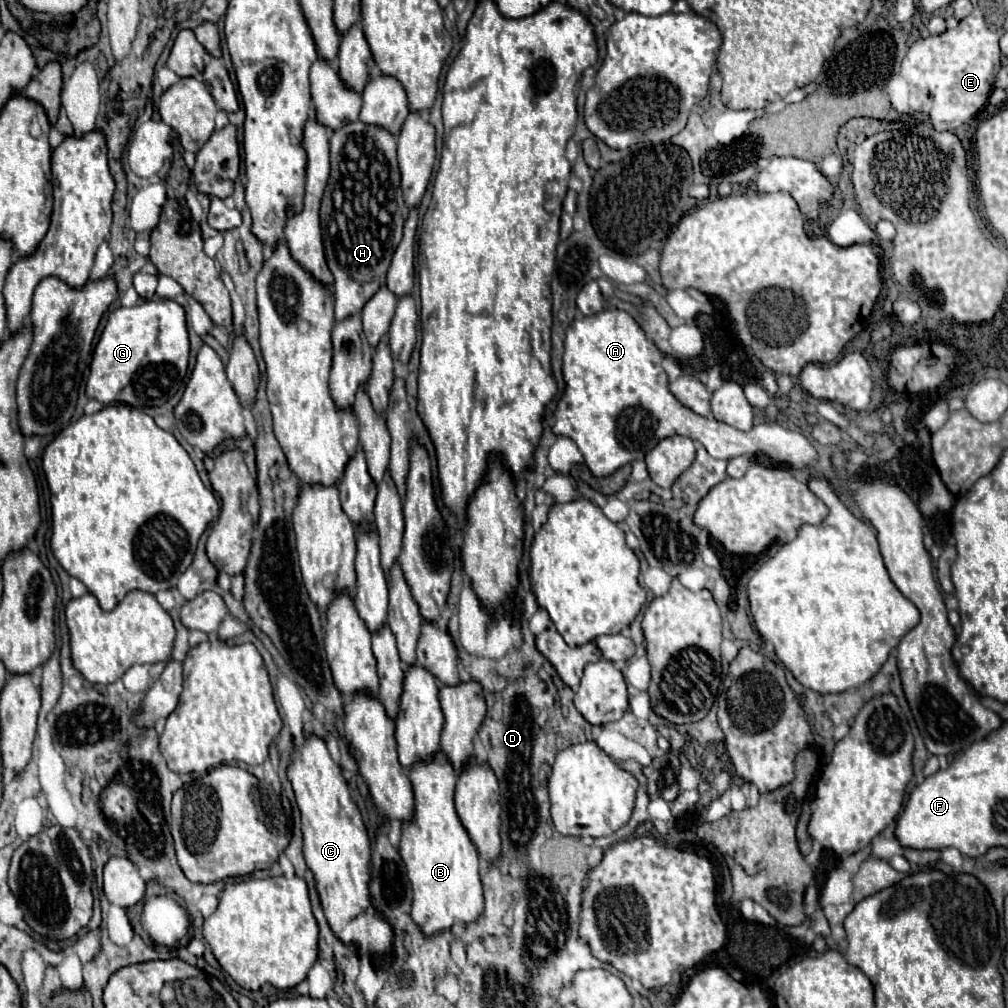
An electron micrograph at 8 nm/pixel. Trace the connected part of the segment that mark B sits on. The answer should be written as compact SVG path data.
M437 751L427 763L409 769L409 781L415 793L415 819L401 825L399 853L403 857L407 877L413 885L411 919L429 937L451 931L455 925L469 925L483 913L483 891L479 879L479 855L461 825L453 791L457 773Z

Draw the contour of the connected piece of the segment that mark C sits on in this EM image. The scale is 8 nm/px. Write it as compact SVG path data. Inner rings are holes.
M309 735L301 747L293 749L287 779L293 785L301 811L303 855L309 869L315 873L321 905L333 933L345 943L361 945L361 949L369 955L383 957L389 965L391 959L387 957L387 951L391 949L393 931L389 923L377 917L367 891L371 859L367 829L359 807L349 795L347 781L341 775L341 769L333 763L321 737Z

